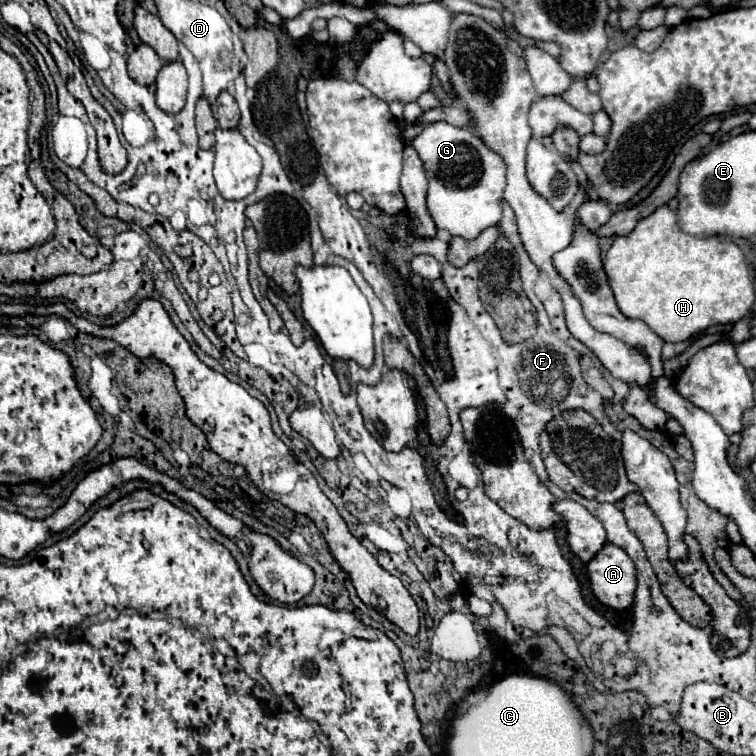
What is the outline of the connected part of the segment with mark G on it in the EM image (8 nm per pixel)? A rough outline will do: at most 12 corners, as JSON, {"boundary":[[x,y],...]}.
{"boundary":[[446,121],[414,141],[436,227],[476,239],[502,217],[506,165]]}

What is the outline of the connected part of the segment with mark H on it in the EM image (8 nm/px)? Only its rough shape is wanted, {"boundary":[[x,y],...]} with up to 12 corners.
{"boundary":[[666,205],[614,237],[618,309],[668,343],[754,305],[730,239]]}

